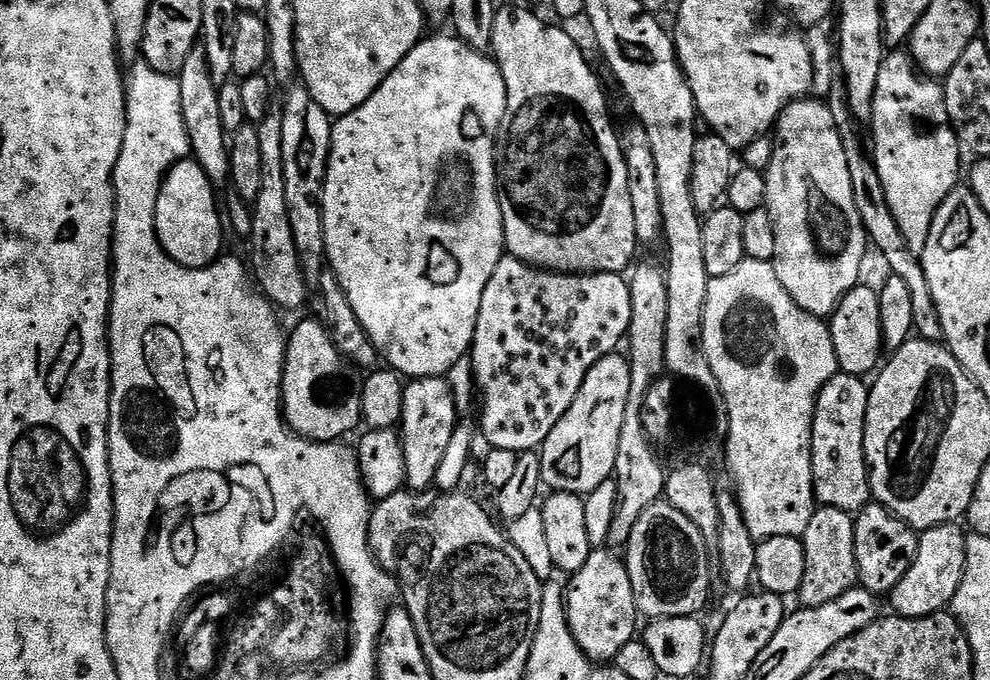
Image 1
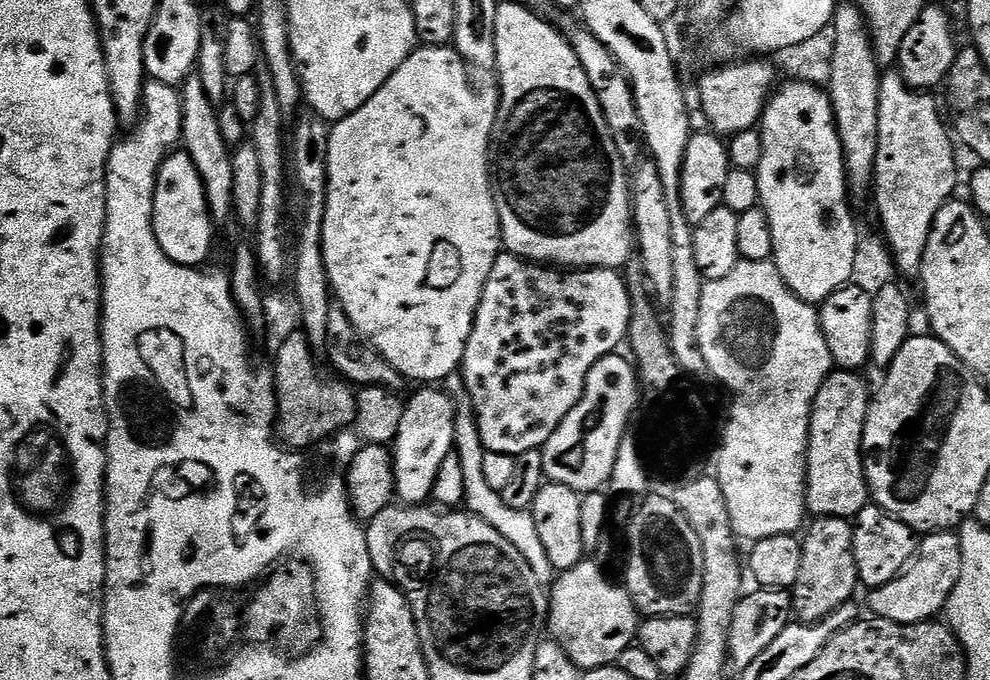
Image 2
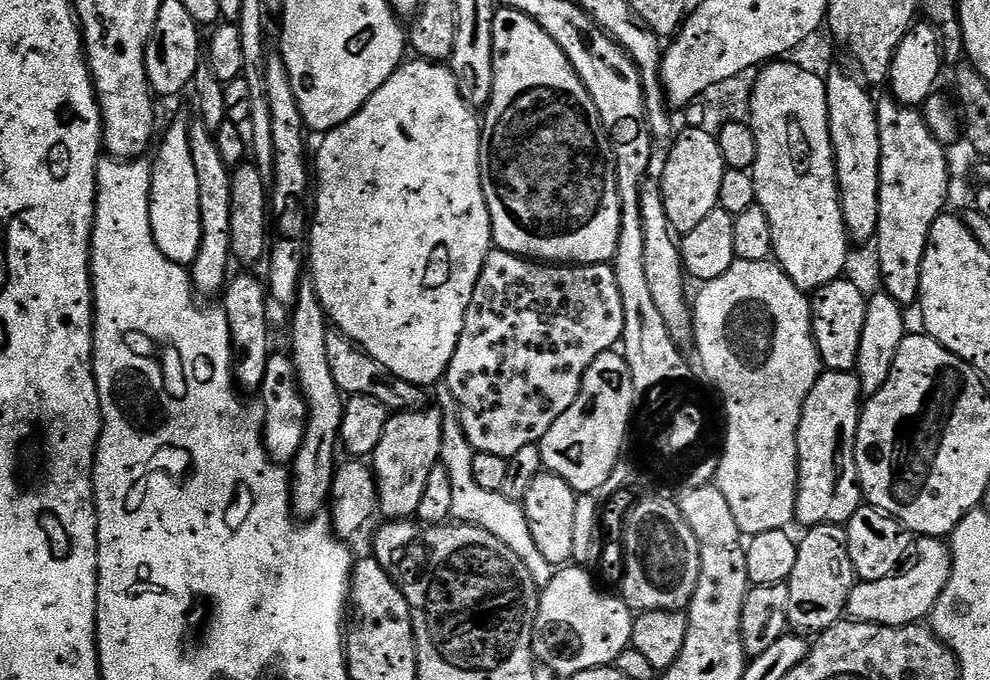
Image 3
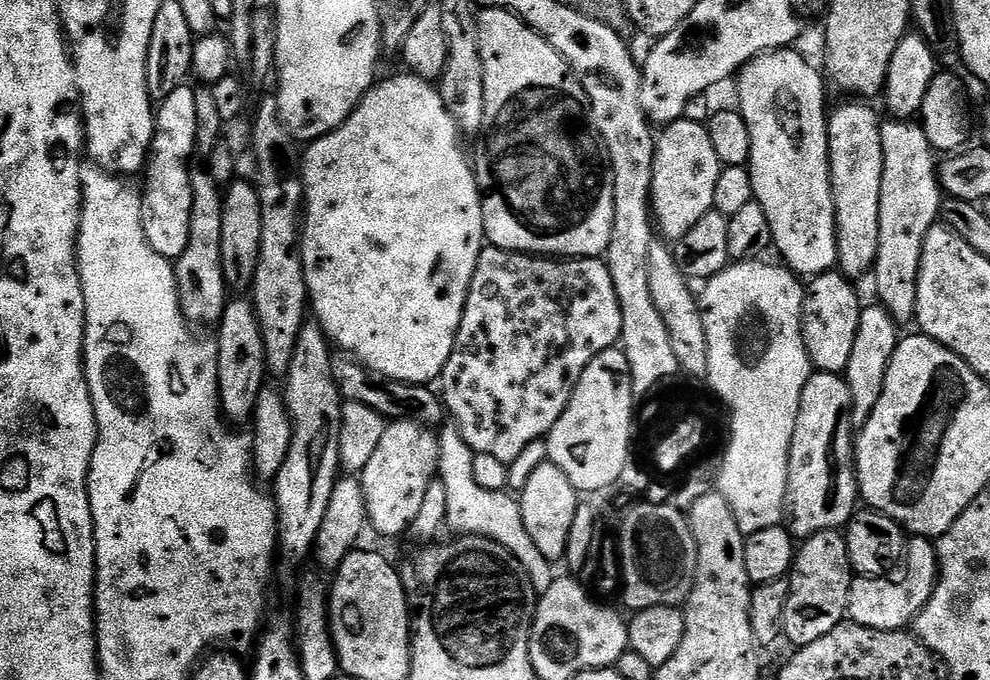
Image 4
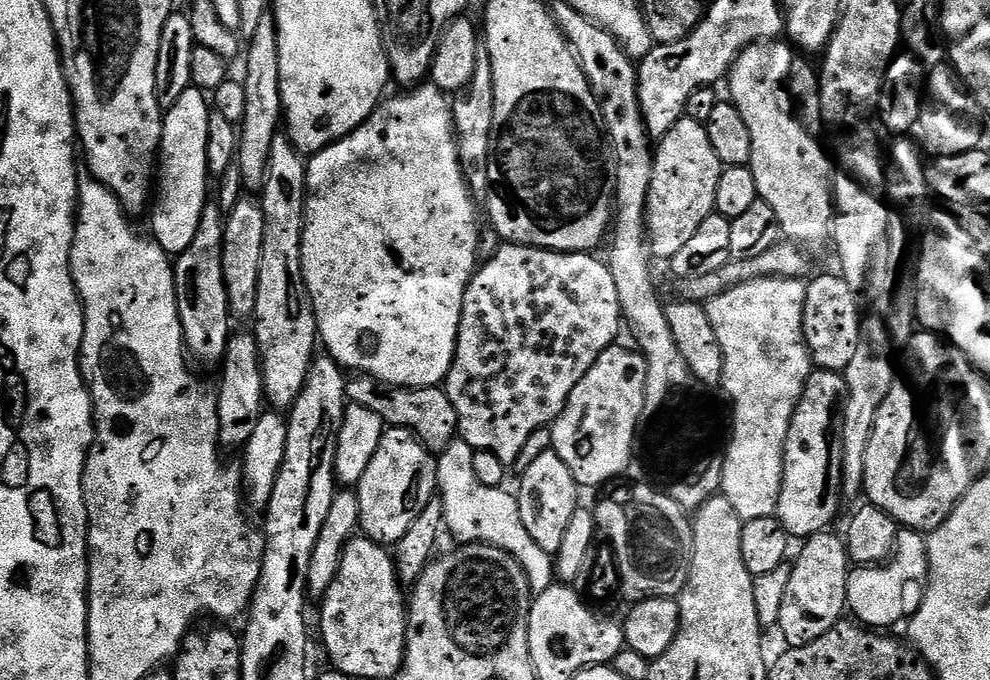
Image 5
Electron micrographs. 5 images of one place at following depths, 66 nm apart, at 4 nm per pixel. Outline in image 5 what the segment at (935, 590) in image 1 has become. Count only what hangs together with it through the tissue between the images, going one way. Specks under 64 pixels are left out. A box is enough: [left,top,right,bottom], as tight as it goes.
[848,530,928,630]

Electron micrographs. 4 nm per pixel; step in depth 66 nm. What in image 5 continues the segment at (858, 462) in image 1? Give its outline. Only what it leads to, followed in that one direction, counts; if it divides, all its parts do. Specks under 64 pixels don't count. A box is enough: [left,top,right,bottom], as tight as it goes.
[775,370,845,538]

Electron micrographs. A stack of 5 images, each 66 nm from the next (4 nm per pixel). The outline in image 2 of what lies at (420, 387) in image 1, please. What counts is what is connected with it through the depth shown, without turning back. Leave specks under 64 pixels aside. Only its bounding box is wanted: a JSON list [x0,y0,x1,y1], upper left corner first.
[391,386,456,506]

